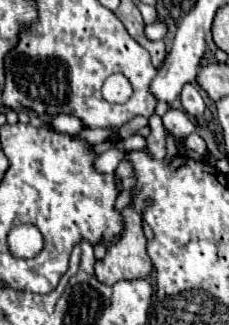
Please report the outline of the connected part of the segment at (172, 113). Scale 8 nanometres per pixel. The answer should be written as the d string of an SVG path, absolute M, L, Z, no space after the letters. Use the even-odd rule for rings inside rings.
M168 109L166 115L162 117L162 125L174 137L178 147L180 147L180 139L186 139L190 133L196 131L196 125L180 109Z

